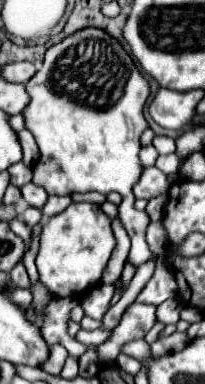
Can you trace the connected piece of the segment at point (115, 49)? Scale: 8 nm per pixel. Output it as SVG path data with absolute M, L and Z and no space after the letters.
M84 28L82 32L76 32L64 38L60 44L54 44L46 50L44 66L26 82L26 92L30 96L30 102L26 104L22 116L26 128L34 134L36 144L40 148L40 158L34 166L32 182L42 186L48 194L58 196L90 190L96 190L100 194L120 192L122 204L118 206L118 218L132 240L128 260L134 266L152 260L154 254L150 252L144 240L144 232L150 220L146 212L138 212L134 208L132 194L132 186L136 184L136 180L144 170L138 152L140 152L140 134L144 132L144 128L148 128L144 118L144 106L150 100L150 86L148 80L134 66L130 54L106 32L98 28Z

